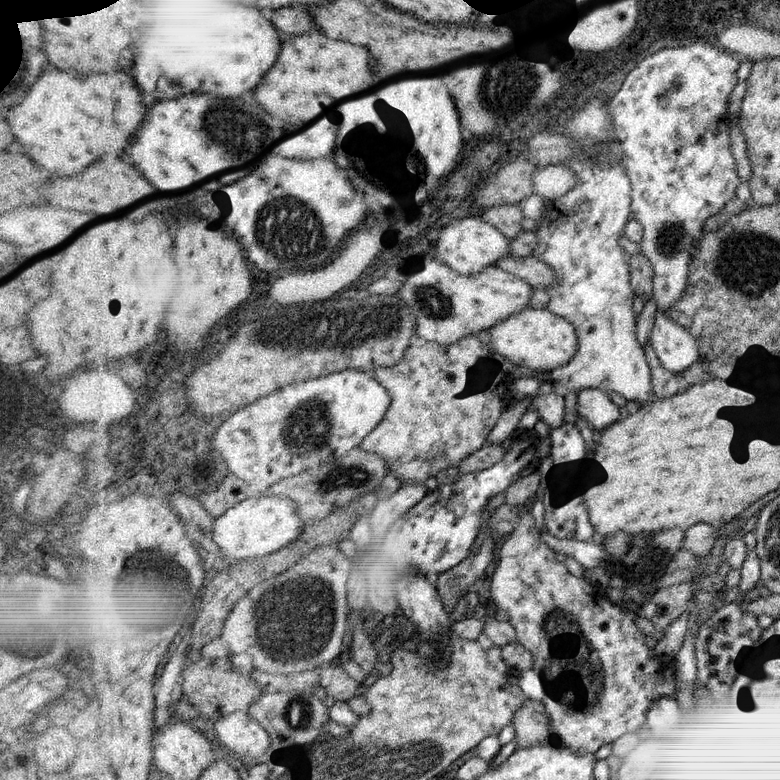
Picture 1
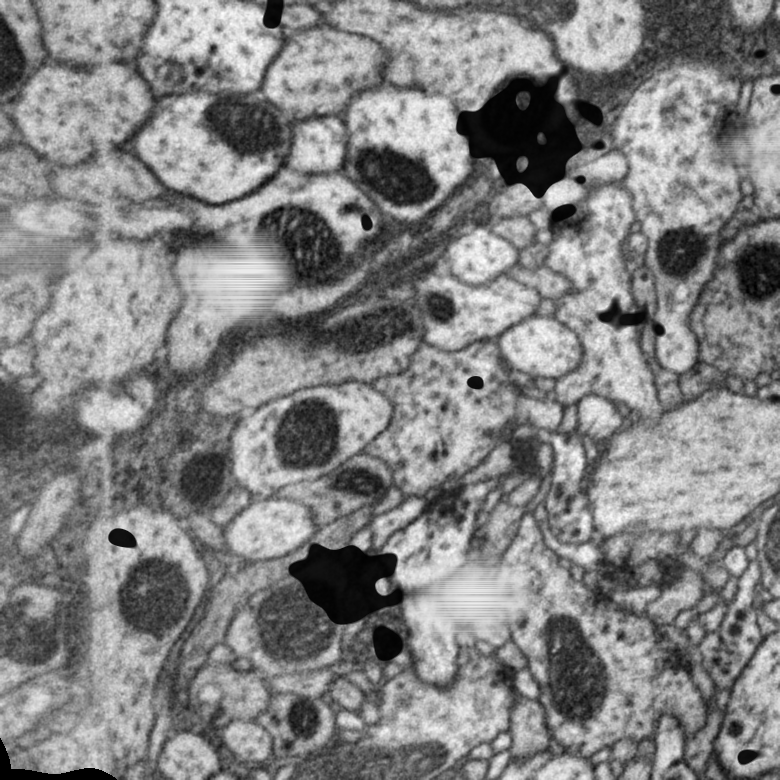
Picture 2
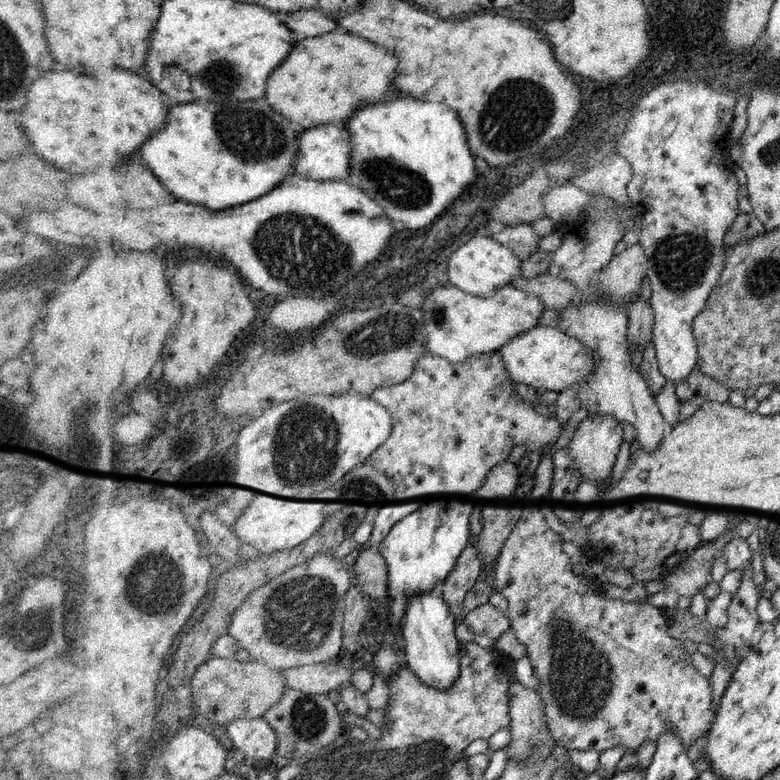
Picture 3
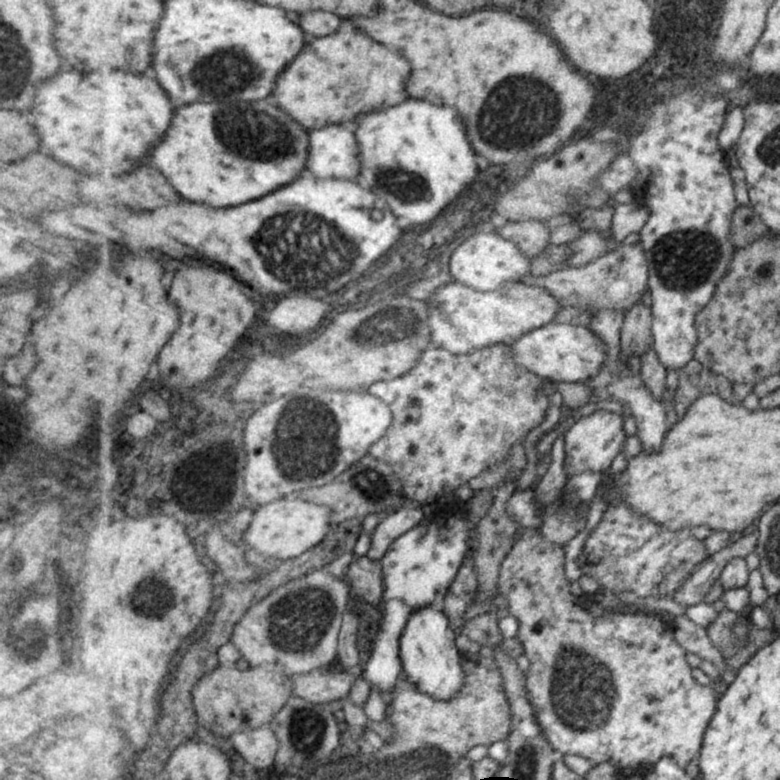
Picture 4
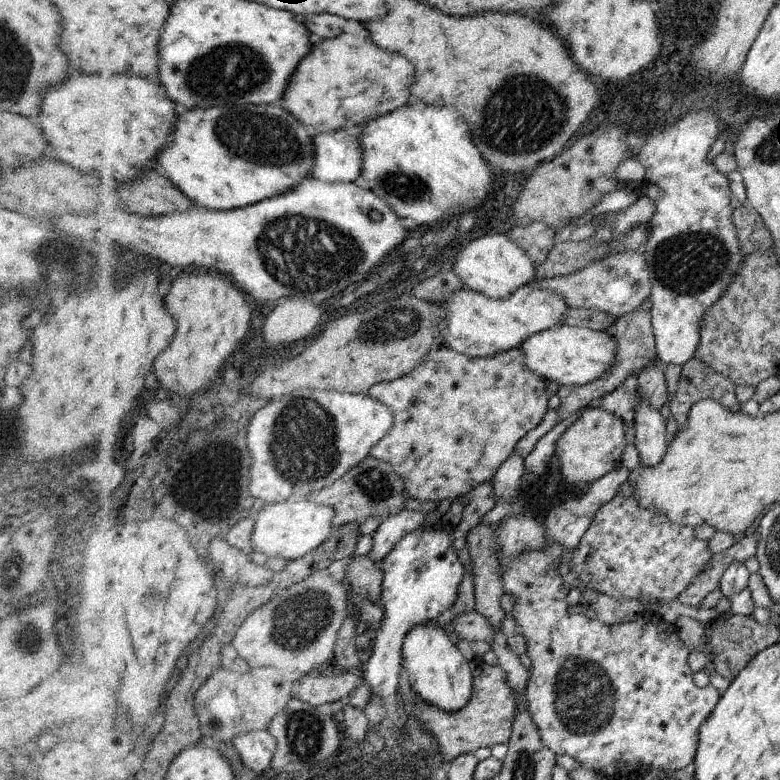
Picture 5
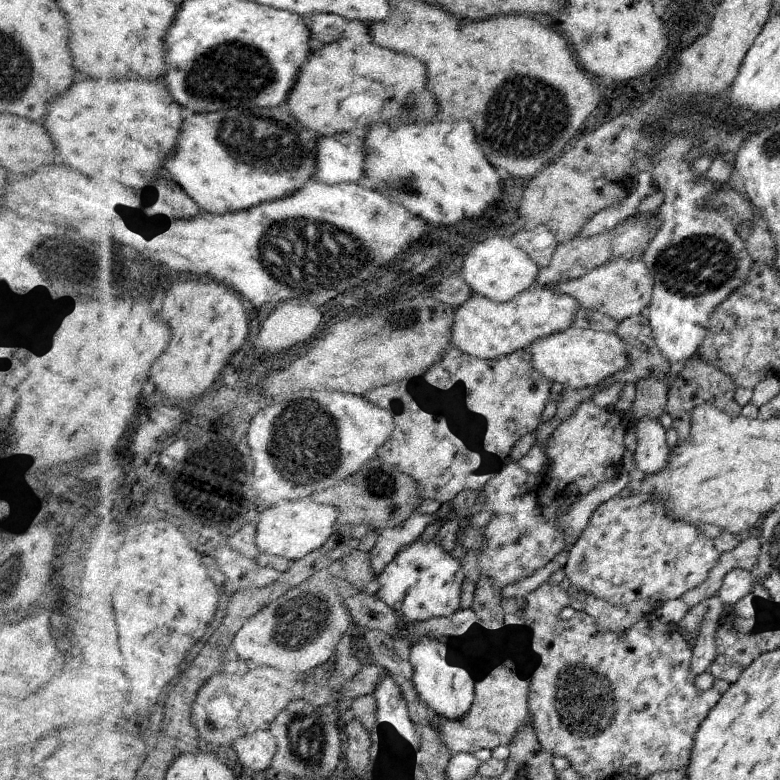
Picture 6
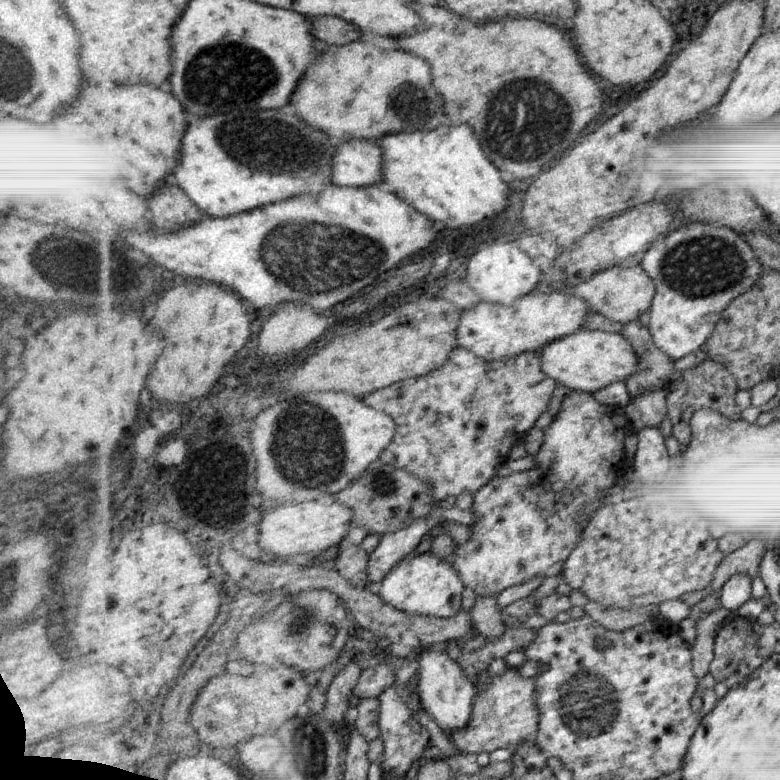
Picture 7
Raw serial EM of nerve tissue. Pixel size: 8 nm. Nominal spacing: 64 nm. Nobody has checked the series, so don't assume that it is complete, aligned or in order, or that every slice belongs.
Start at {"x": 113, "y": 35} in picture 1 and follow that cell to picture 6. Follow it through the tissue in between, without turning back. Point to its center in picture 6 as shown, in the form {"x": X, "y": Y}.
{"x": 120, "y": 28}

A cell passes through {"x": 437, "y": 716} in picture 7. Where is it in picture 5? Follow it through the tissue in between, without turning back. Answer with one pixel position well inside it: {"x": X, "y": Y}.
{"x": 437, "y": 671}

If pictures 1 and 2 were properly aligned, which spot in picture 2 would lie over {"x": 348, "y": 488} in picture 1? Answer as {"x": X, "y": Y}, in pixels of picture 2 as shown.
{"x": 350, "y": 492}

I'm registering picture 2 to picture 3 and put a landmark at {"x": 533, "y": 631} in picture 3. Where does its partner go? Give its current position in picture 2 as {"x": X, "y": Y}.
{"x": 532, "y": 641}

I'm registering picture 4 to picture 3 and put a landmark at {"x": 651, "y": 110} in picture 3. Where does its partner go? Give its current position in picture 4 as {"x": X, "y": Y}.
{"x": 651, "y": 106}

